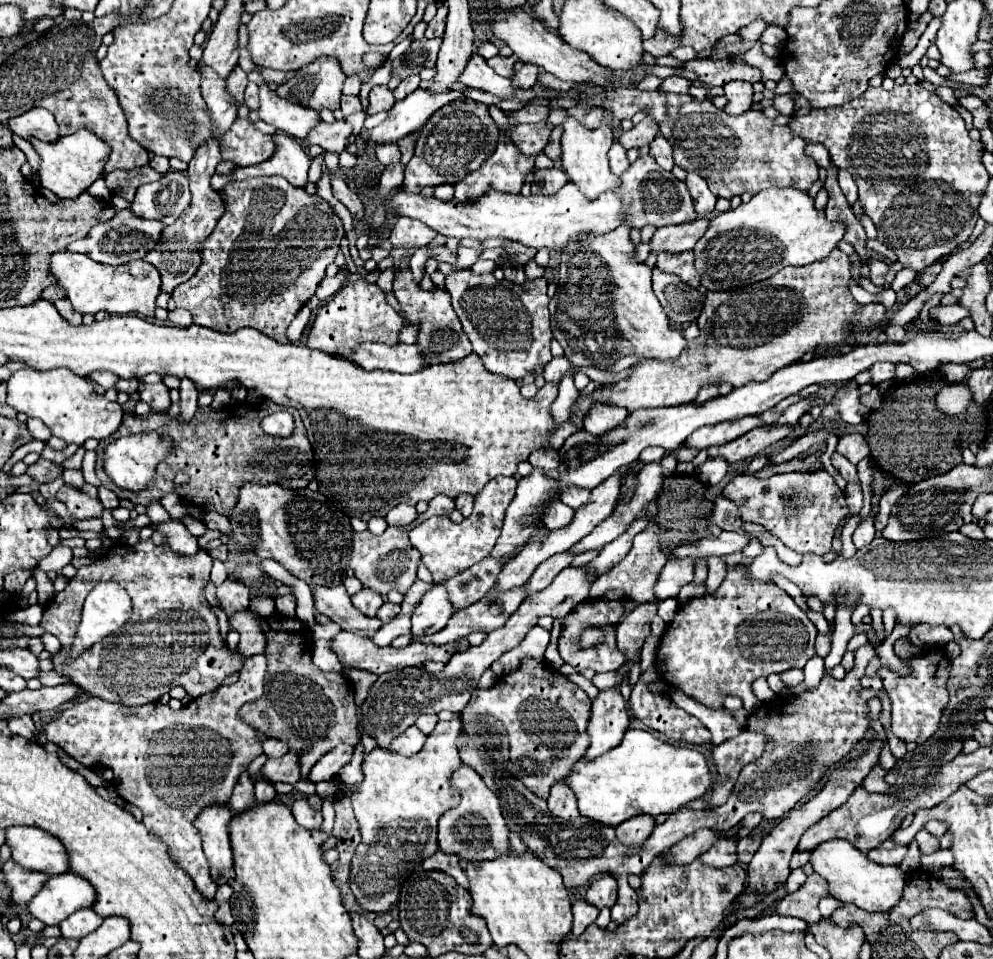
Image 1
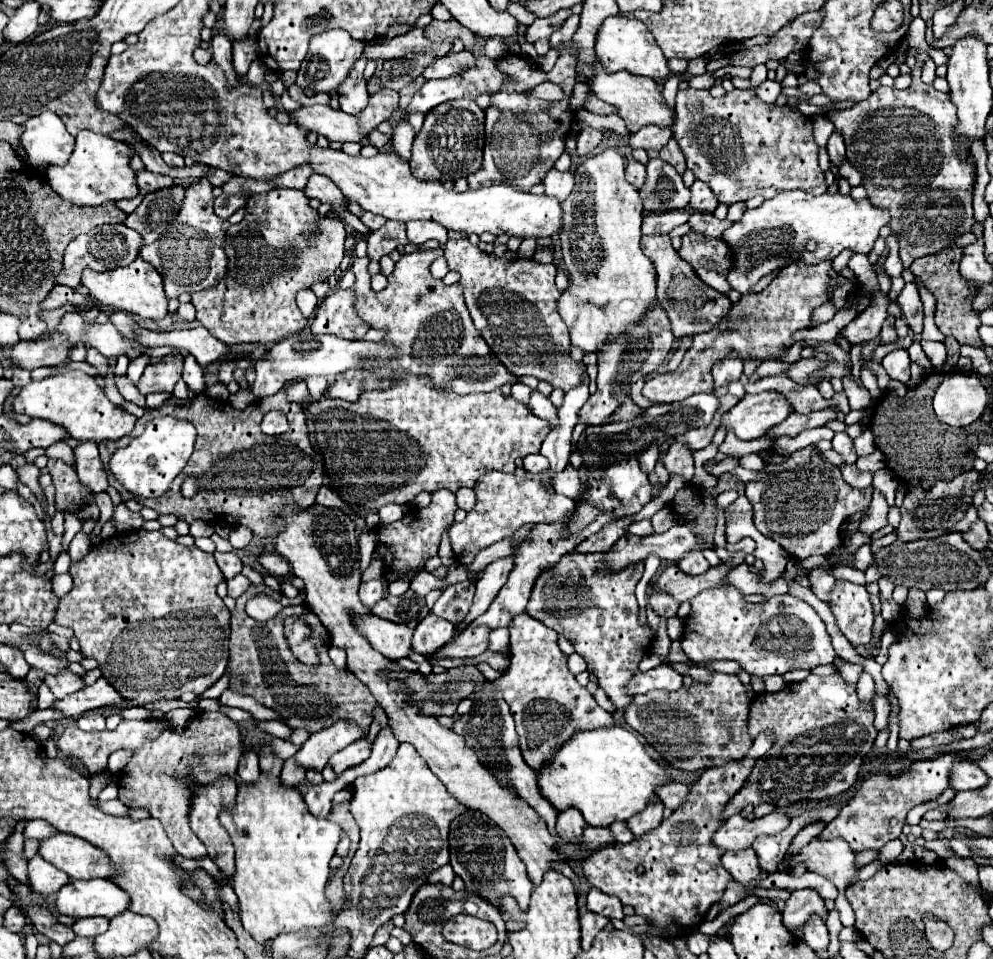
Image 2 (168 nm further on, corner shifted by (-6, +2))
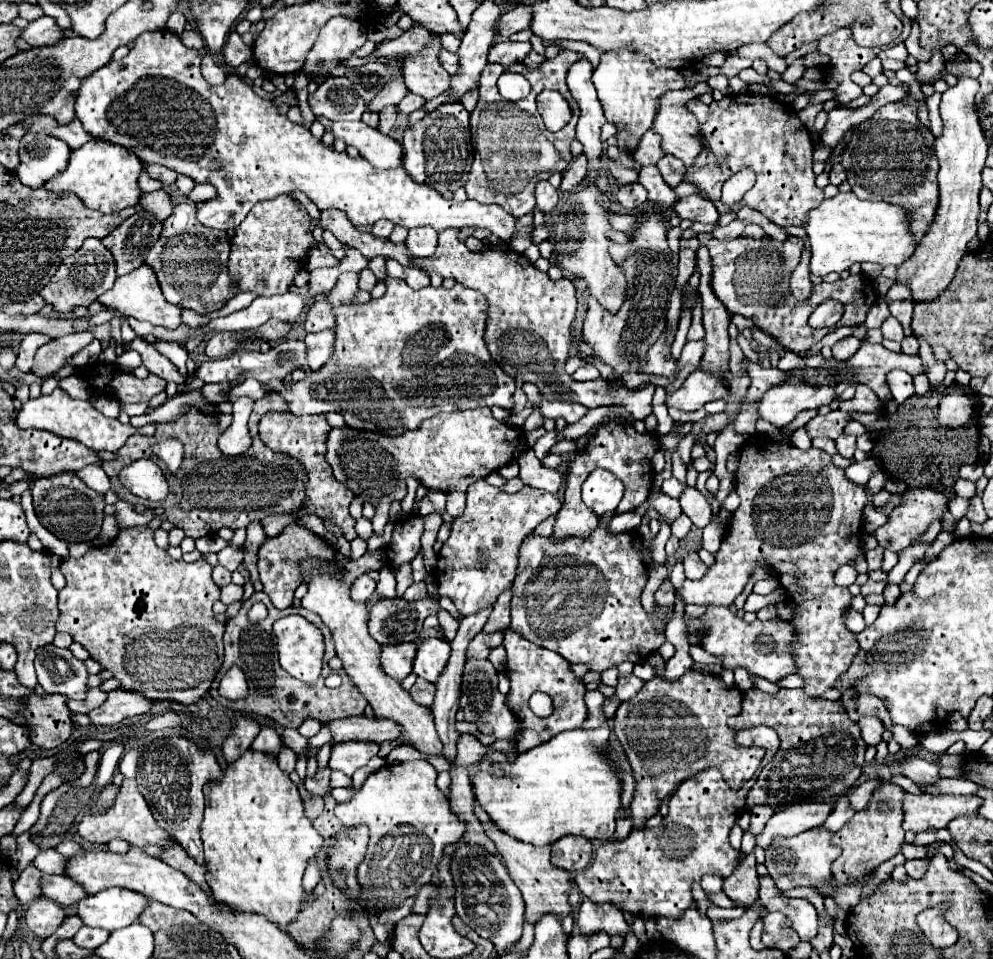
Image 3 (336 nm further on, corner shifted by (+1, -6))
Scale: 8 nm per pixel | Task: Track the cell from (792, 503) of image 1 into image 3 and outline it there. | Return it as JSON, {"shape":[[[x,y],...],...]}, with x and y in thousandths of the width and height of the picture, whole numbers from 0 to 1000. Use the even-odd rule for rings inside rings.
{"shape":[[[789,453],[780,461],[771,458],[765,455],[748,463],[744,473],[744,488],[740,492],[740,511],[746,519],[746,526],[736,536],[732,559],[720,578],[720,588],[714,592],[710,603],[702,607],[690,605],[684,619],[688,621],[690,630],[736,632],[738,626],[748,617],[760,592],[774,590],[776,599],[780,599],[793,615],[791,619],[795,628],[801,630],[801,640],[797,644],[797,651],[801,653],[801,667],[797,676],[801,690],[805,692],[803,703],[809,707],[809,719],[813,726],[827,726],[849,701],[853,701],[861,682],[865,680],[861,661],[851,653],[851,638],[857,634],[857,619],[853,613],[849,617],[849,613],[839,607],[839,599],[849,588],[861,590],[861,584],[869,578],[867,540],[873,526],[873,515],[869,507],[851,498],[851,490],[843,488],[833,471],[823,467],[805,469],[797,463],[797,453]]]}

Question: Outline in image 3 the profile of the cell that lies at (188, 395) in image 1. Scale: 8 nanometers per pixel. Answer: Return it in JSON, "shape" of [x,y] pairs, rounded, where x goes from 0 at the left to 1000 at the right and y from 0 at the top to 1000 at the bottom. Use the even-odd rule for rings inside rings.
{"shape":[[[156,355],[156,363],[164,369],[164,371],[168,371],[178,384],[180,384],[180,388],[184,390],[184,392],[188,392],[188,384],[186,384],[186,377],[188,377],[188,367],[186,367],[186,363],[184,361],[180,361],[178,357],[166,357],[166,355]]]}

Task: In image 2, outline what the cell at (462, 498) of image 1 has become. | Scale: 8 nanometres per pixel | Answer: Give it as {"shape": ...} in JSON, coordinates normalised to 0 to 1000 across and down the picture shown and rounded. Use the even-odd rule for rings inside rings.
{"shape":[[[463,509],[463,511],[459,513],[459,523],[461,523],[461,530],[473,534],[473,532],[477,530],[477,526],[479,526],[479,515],[477,515],[477,511],[475,511],[475,509]]]}

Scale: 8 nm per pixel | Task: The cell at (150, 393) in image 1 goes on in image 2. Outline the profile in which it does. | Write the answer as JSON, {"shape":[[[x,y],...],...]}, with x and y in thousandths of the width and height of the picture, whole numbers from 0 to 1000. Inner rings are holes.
{"shape":[[[167,371],[163,375],[163,380],[147,382],[147,386],[139,398],[139,407],[145,413],[153,411],[153,409],[167,409],[173,413],[173,405],[181,396],[181,390],[183,390],[183,371],[179,371],[179,373]]]}

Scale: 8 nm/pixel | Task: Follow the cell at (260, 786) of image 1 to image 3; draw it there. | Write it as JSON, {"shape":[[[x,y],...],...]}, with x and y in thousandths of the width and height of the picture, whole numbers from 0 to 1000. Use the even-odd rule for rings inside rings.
{"shape":[[[265,757],[263,763],[259,765],[259,770],[253,776],[255,782],[259,784],[271,784],[271,786],[281,786],[283,782],[283,772],[281,772],[281,763],[277,763],[275,759]]]}

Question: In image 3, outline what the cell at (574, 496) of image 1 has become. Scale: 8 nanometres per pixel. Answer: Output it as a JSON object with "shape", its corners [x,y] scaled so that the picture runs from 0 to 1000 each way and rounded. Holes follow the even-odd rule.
{"shape":[[[533,467],[531,473],[523,475],[523,486],[525,486],[525,492],[523,492],[523,498],[527,501],[527,505],[535,507],[535,509],[543,509],[543,511],[551,511],[555,515],[561,515],[569,496],[563,494],[561,490],[555,490],[555,488],[549,488],[545,486],[545,480],[541,480],[537,467]]]}

